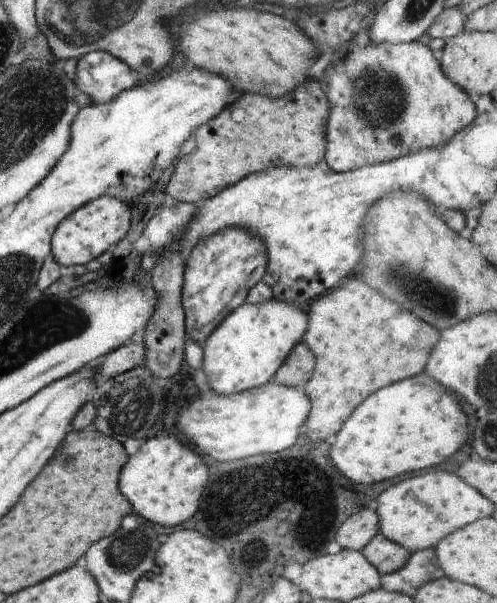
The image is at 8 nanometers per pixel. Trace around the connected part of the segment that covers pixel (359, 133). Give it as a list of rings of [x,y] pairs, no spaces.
[[[418,41],[378,46],[368,42],[364,48],[355,46],[342,60],[323,65],[319,83],[330,106],[323,162],[326,169],[340,174],[363,166],[392,162],[392,159],[418,152],[419,148],[442,148],[477,117],[476,103],[442,72],[439,60],[434,58],[428,45]]]

